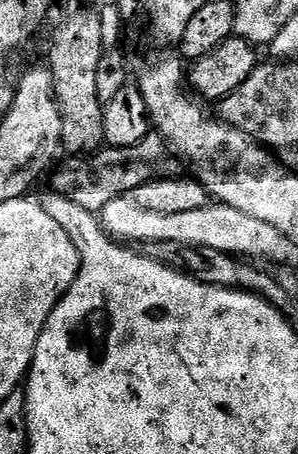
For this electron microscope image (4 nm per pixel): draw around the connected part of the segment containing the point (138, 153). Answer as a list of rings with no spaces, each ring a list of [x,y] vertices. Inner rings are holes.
[[[149,134],[134,146],[101,147],[95,155],[84,160],[85,164],[80,164],[77,168],[58,169],[52,176],[50,188],[57,195],[64,196],[78,206],[82,206],[82,210],[98,214],[118,197],[128,196],[144,184],[167,177],[169,175],[168,160],[170,161],[170,153],[163,138],[158,134]]]

